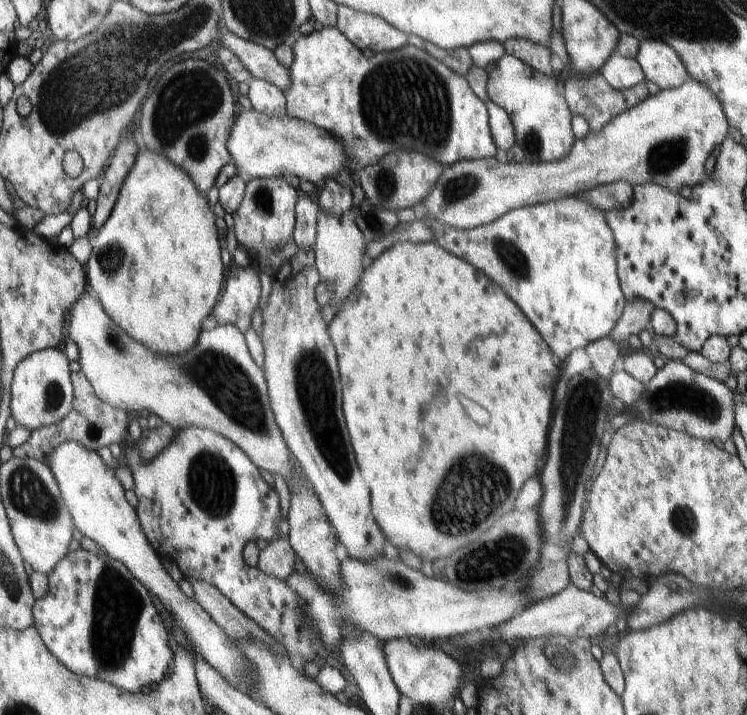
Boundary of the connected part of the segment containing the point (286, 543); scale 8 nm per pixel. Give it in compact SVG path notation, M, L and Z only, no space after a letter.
M276 537L260 551L255 572L275 577L279 582L284 582L296 571L296 557L297 554L290 541L287 538Z

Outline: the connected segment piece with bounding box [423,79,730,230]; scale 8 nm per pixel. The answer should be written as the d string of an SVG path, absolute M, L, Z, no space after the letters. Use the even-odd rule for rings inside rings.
M689 79L676 89L662 89L655 96L649 96L641 104L616 116L601 132L590 132L584 139L577 139L572 151L555 162L505 162L501 157L462 160L446 165L442 175L427 198L423 201L427 214L438 223L454 229L469 230L497 220L512 210L576 197L592 188L599 189L604 184L625 181L632 187L654 182L672 191L687 193L705 177L705 163L714 148L721 144L730 128L722 104L705 85Z

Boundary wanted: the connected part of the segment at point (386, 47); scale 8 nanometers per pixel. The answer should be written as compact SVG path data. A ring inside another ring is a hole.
M340 5L337 30L360 51L369 48L373 54L401 50L408 45L408 34L397 30L383 17L362 13Z

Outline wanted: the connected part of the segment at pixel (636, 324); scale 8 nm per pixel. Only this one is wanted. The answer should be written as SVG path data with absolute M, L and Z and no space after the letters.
M637 296L626 299L622 317L609 335L620 351L627 350L630 336L640 335L643 330L650 329L649 323L655 308L652 302Z

